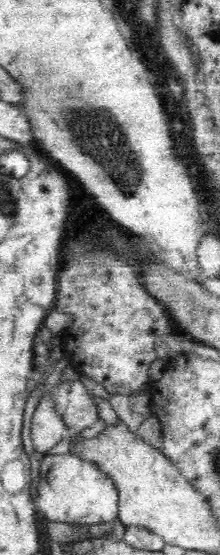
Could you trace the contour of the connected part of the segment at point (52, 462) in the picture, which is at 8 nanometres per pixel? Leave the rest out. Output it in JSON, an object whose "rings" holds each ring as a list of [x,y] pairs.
{"rings":[[[68,452],[37,459],[39,469],[37,510],[48,522],[68,523],[72,526],[99,525],[119,518],[119,491],[108,472],[96,462]]]}

